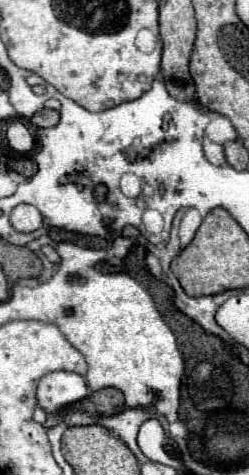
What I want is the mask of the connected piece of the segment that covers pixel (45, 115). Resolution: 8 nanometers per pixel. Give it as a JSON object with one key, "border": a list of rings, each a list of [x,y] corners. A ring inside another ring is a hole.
{"border":[[[44,108],[44,110],[36,112],[36,114],[30,118],[30,124],[36,126],[36,128],[44,128],[44,126],[56,126],[58,120],[60,120],[60,116],[58,116],[56,110],[46,110],[46,108]]]}

